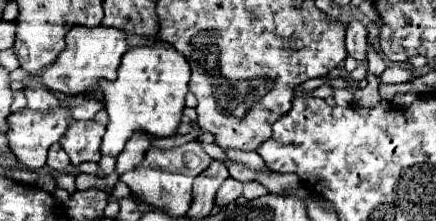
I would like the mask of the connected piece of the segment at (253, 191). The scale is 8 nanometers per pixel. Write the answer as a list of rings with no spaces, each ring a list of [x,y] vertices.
[[[249,181],[249,183],[245,183],[243,195],[245,195],[247,199],[257,199],[257,197],[263,197],[265,193],[267,193],[267,189],[265,189],[263,185],[259,185],[259,183],[255,183],[255,181]]]

